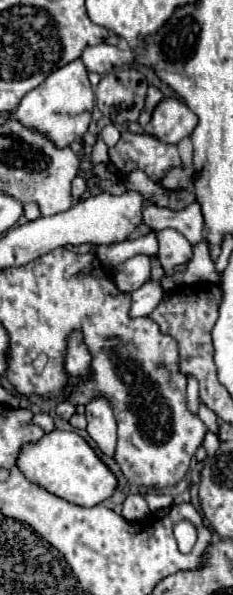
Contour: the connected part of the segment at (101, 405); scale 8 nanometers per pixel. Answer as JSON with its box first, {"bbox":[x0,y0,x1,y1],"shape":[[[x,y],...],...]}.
{"bbox":[86,395,116,455],"shape":[[[96,395],[86,403],[86,419],[88,419],[88,435],[96,441],[96,445],[108,453],[114,455],[116,447],[116,421],[110,403]]]}

